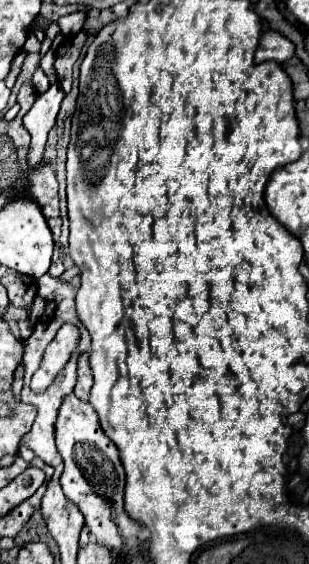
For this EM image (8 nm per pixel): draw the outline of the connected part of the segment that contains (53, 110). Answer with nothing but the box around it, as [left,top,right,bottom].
[26,83,64,167]

